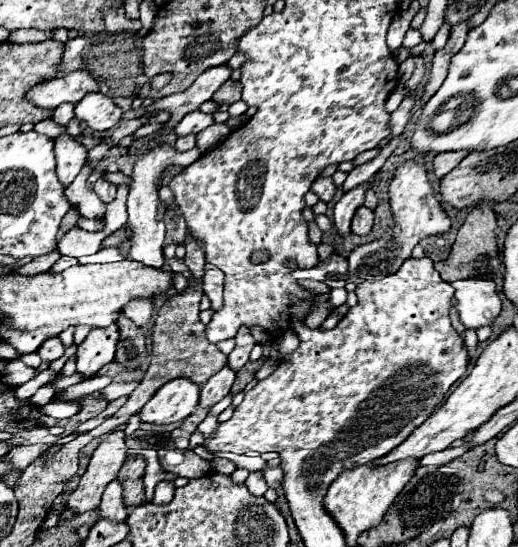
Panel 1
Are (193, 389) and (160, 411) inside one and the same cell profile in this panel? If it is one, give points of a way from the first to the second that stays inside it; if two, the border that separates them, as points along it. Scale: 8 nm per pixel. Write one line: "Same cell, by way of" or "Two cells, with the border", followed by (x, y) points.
Same cell, by way of (181, 393), (166, 407)

